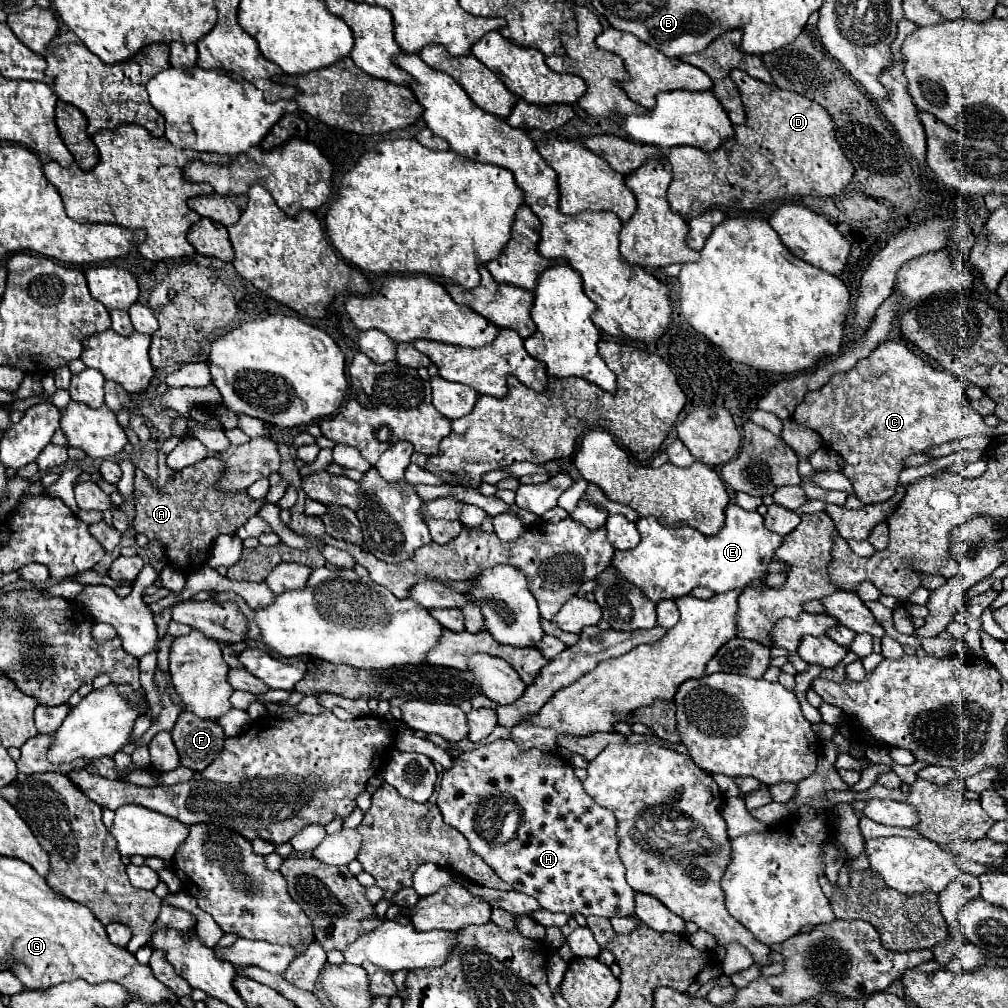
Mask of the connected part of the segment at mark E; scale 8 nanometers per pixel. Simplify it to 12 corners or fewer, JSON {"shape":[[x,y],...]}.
{"shape":[[726,506],[714,536],[640,518],[612,566],[652,602],[766,574],[778,534]]}

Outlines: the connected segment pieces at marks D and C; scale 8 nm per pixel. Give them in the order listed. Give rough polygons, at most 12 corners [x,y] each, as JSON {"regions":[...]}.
{"regions":[[[742,70],[746,124],[670,148],[694,218],[840,194],[854,172],[820,104]],[[902,342],[804,396],[794,420],[864,504],[902,460],[992,430]]]}

